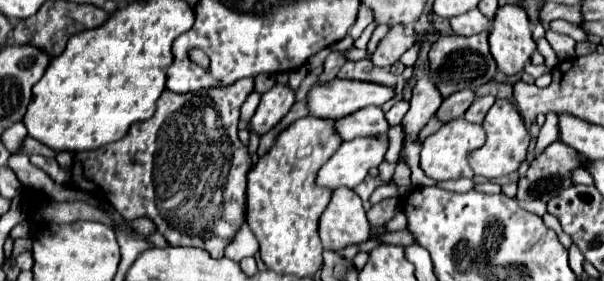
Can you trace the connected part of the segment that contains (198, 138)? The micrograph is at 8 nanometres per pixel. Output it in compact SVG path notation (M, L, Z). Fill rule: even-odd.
M254 78L238 80L228 88L200 90L186 96L176 96L174 92L164 90L156 102L154 116L144 124L134 124L124 140L106 144L98 150L74 154L74 164L70 168L60 168L54 158L40 154L32 154L30 162L44 170L56 184L70 184L110 202L124 220L150 218L170 246L204 248L212 258L222 258L224 248L244 224L246 174L252 168L252 156L238 140L238 114L252 90Z

